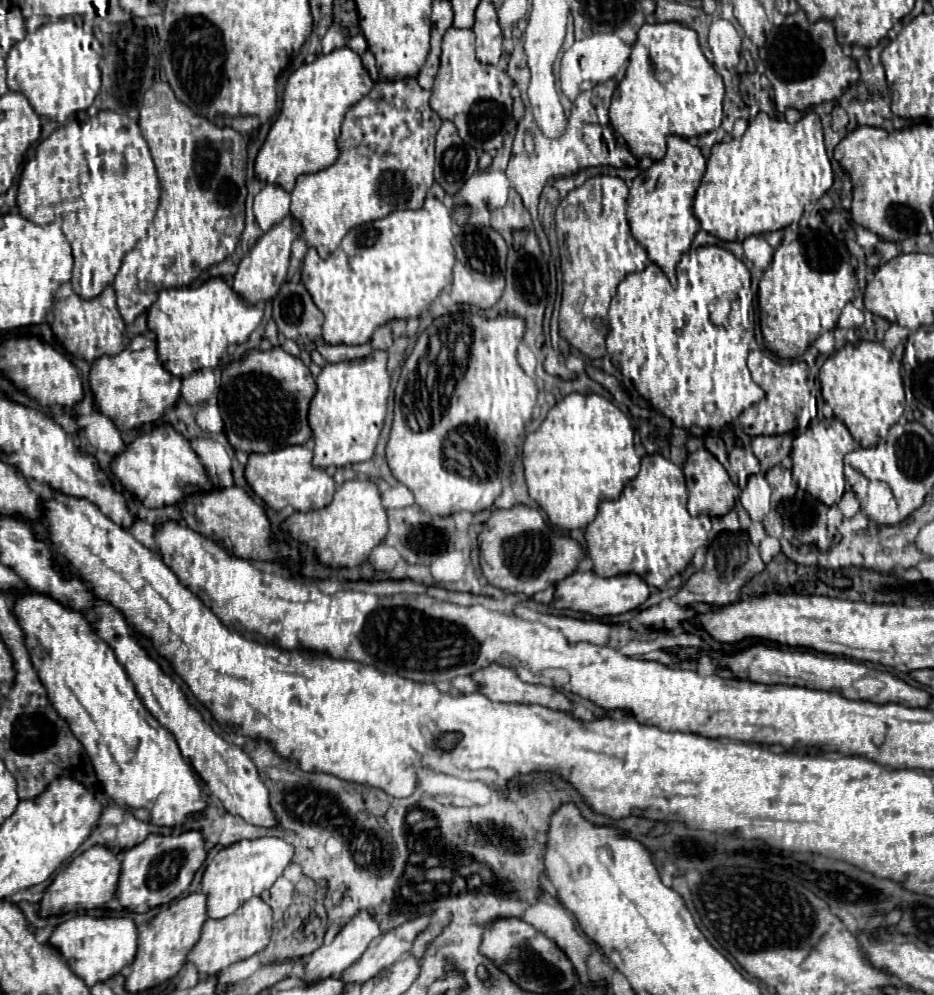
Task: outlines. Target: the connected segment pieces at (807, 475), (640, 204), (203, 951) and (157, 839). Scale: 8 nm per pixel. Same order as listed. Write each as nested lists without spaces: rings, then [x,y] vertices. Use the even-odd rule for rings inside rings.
[[[832,420],[832,422],[818,422],[813,426],[809,426],[808,430],[800,436],[794,438],[794,446],[792,446],[792,480],[806,490],[812,498],[820,500],[826,506],[838,504],[844,488],[846,488],[846,480],[844,480],[844,468],[842,468],[842,458],[844,454],[848,454],[850,450],[854,450],[854,440],[848,432],[848,428],[840,422],[840,420]]]
[[[670,136],[666,156],[632,180],[628,196],[628,224],[632,236],[670,280],[676,278],[676,264],[680,262],[680,256],[690,250],[690,244],[700,230],[700,224],[692,212],[692,202],[704,170],[706,160],[700,148],[692,146],[684,138]]]
[[[254,896],[230,916],[208,918],[204,922],[200,942],[192,948],[192,954],[188,954],[188,960],[196,964],[200,976],[214,976],[226,966],[246,960],[252,954],[258,954],[260,950],[264,950],[266,944],[270,942],[270,932],[272,932],[272,908],[260,896]]]
[[[188,830],[178,836],[150,834],[144,842],[128,848],[122,858],[122,874],[116,890],[120,904],[132,912],[146,912],[178,898],[192,882],[194,872],[204,864],[206,848],[200,830]]]

